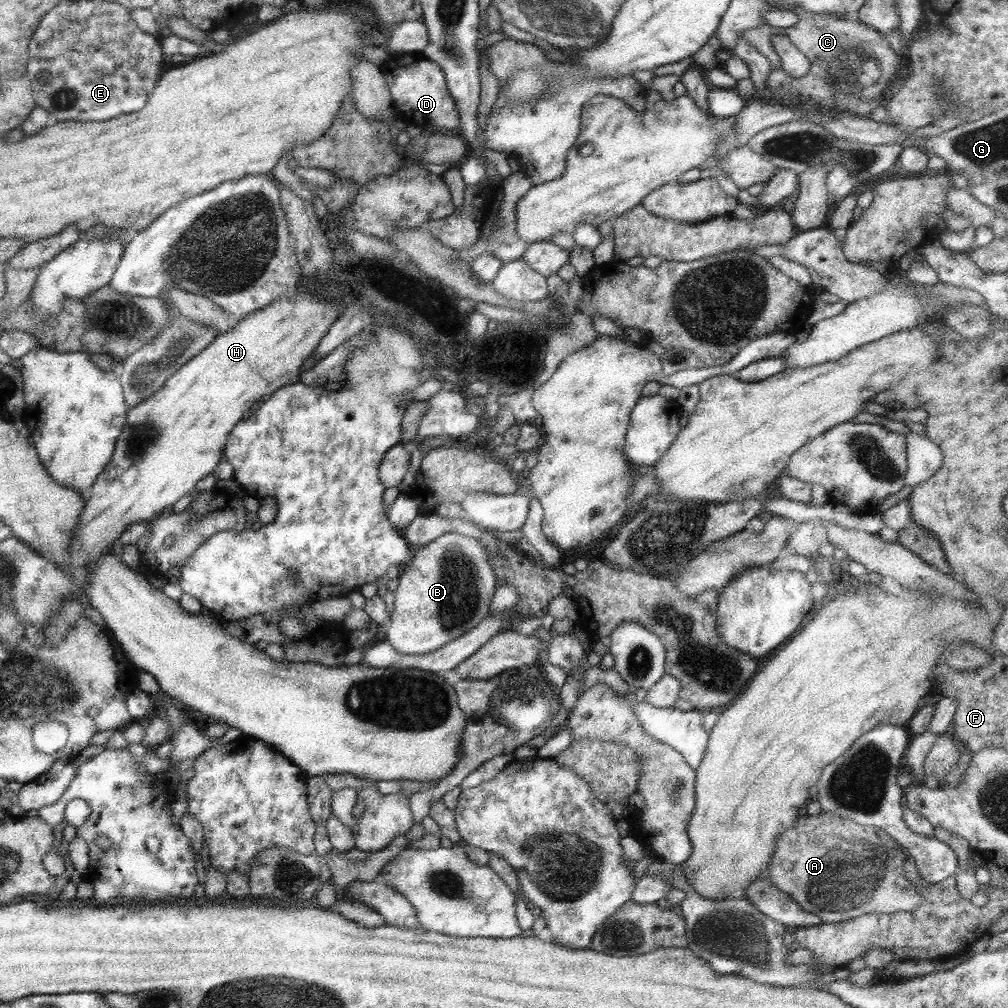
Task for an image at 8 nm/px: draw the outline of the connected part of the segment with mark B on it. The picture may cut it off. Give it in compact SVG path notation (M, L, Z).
M445 532L429 544L413 548L409 566L398 576L399 584L393 592L394 600L387 622L388 628L385 630L385 641L395 652L415 656L433 652L446 642L465 635L488 616L488 606L498 587L495 578L485 549L473 537Z

